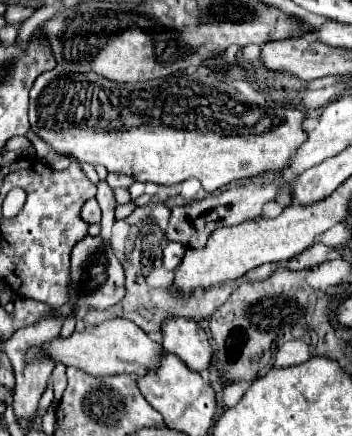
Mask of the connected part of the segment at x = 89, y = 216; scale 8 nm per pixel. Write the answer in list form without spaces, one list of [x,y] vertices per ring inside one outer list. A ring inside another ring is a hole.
[[[88,199],[82,207],[82,219],[86,223],[98,223],[100,221],[100,205],[96,199]]]

